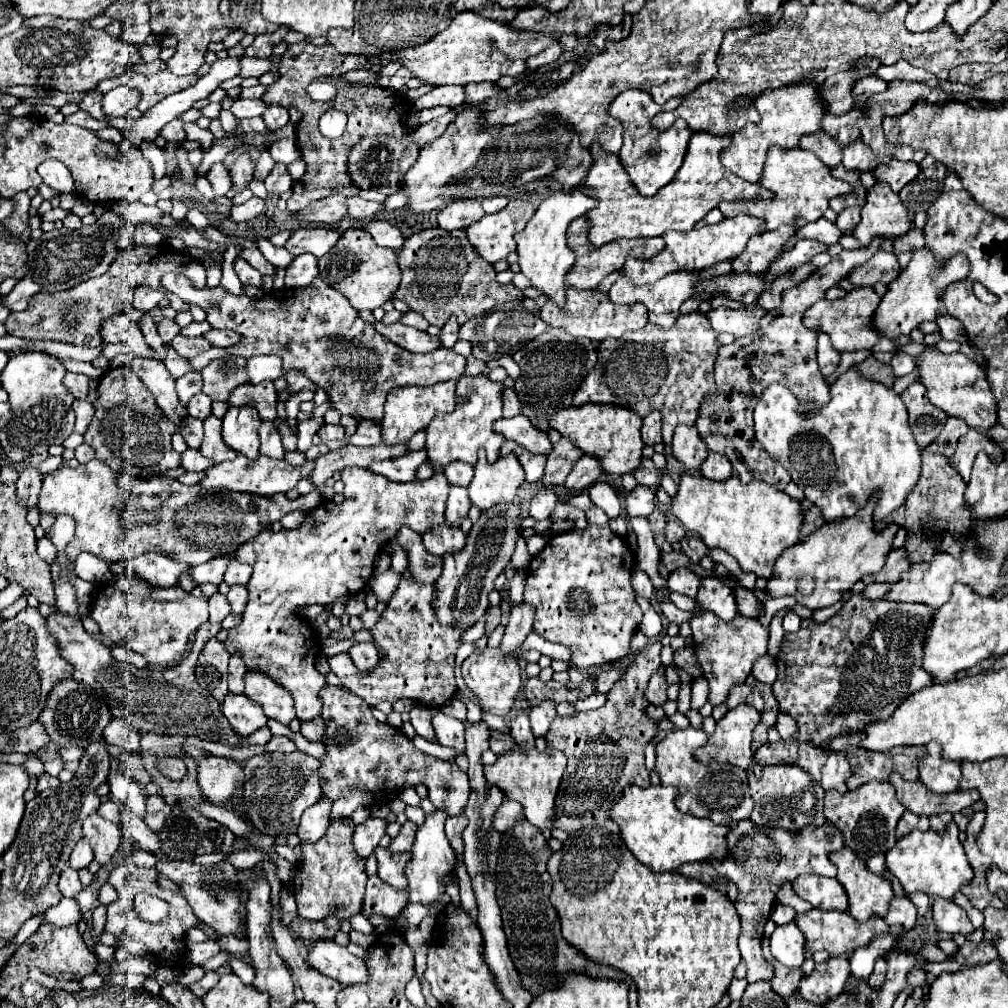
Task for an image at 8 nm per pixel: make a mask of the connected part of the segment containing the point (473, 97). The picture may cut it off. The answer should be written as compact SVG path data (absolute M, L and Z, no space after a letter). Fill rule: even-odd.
M483 81L483 83L469 83L469 85L465 85L465 95L467 95L467 101L483 101L485 97L491 97L491 95L495 95L495 93L499 93L501 91L501 87L497 87L495 83L487 83L487 81Z

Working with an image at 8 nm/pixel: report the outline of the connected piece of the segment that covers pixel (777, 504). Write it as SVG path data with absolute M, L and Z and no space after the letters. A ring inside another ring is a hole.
M687 471L681 475L677 495L671 499L671 513L685 529L699 535L709 549L723 549L739 561L743 571L759 577L773 573L775 559L783 549L797 543L803 523L799 501L763 481L743 485L735 475L727 481L711 481Z

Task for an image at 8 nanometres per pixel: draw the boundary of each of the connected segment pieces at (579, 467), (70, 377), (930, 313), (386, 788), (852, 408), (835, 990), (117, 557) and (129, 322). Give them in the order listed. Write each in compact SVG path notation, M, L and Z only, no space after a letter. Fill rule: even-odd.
M583 455L583 457L575 463L573 471L569 473L569 477L567 477L567 481L565 481L565 489L569 489L569 491L585 491L585 489L589 489L601 475L603 475L603 469L601 469L599 461L597 461L595 457Z
M67 373L63 379L63 385L69 389L69 393L75 399L85 399L89 393L89 377L87 375L77 375L77 373Z
M929 249L915 251L909 267L899 273L899 277L889 285L889 291L881 299L881 305L877 307L877 313L873 317L873 323L875 323L873 329L877 329L881 333L881 337L897 339L899 335L909 335L923 321L935 321L939 325L943 339L963 343L965 341L963 325L947 313L947 309L943 307L939 297L949 283L967 277L967 271L969 271L969 261L965 259L963 253L953 255L945 263L939 263Z
M325 685L321 689L321 703L323 703L321 717L325 721L323 743L327 747L327 755L321 761L321 787L323 787L323 799L333 803L331 819L351 819L351 815L357 807L361 807L361 805L373 807L371 803L375 803L375 799L379 795L391 797L391 795L397 795L405 785L415 787L419 783L423 783L429 789L427 797L439 811L447 813L451 817L463 813L471 787L469 787L467 773L463 773L455 765L455 759L437 759L437 757L429 757L429 755L417 751L409 737L405 737L401 731L397 731L389 723L379 723L371 715L371 707L361 697L349 693L347 689Z
M849 369L831 383L831 401L825 407L813 409L807 417L801 417L797 407L799 403L787 387L777 383L769 385L755 407L757 441L771 457L779 459L783 467L789 469L793 483L797 483L805 497L821 509L825 523L839 517L853 517L877 491L879 499L873 511L873 523L885 519L905 503L921 473L921 449L911 435L905 403L893 389L861 377L857 369Z
M831 957L825 963L815 965L809 977L803 977L799 983L799 993L813 1003L827 1005L833 997L843 991L843 985L849 977L849 961L845 957Z
M97 459L85 465L79 465L77 469L71 469L65 465L45 477L43 489L39 495L39 509L43 513L53 513L53 515L67 513L75 519L75 525L77 525L75 537L65 547L71 563L83 551L89 551L105 559L107 563L131 561L137 555L153 551L153 553L167 555L167 557L173 557L175 561L195 567L213 557L233 555L239 545L253 539L263 529L271 527L283 515L291 511L312 511L323 501L321 492L313 489L297 501L291 501L285 495L277 493L273 497L263 499L259 507L257 503L239 505L232 491L222 490L215 493L209 489L201 489L199 485L185 485L177 479L163 476L144 479L144 483L153 483L152 487L157 487L157 483L163 483L163 485L168 483L168 487L176 487L176 492L155 493L145 487L144 492L123 493L117 487L117 477L119 473L111 471L105 463ZM125 509L129 513L153 511L157 517L161 517L161 521L153 525L137 525L125 537L121 531L121 515Z
M115 313L101 323L101 337L107 343L125 343L135 357L153 357L153 349L145 343L139 325L127 313Z

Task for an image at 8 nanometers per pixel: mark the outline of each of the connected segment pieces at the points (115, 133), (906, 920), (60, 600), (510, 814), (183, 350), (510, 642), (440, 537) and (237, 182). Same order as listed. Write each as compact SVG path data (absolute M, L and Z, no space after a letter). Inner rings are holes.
M115 127L101 129L97 135L101 137L101 141L109 141L109 143L115 143L115 145L119 145L119 143L123 141L123 135L121 135L121 131L119 131L119 129L115 129Z
M903 897L903 899L893 899L891 901L891 909L889 913L885 915L885 921L889 927L895 927L895 925L901 925L903 931L901 931L901 937L911 931L915 927L915 921L917 921L917 909L915 905L909 901L909 897Z
M65 569L61 571L61 581L55 585L55 595L57 595L57 609L61 613L79 617L77 603L75 603L75 589L73 589L73 585L69 581L69 573Z
M505 799L505 805L497 809L497 817L493 817L493 829L499 829L499 833L505 833L507 829L513 827L515 821L521 821L523 817L523 807L517 801Z
M177 335L177 337L171 341L171 347L173 347L181 357L191 359L191 357L207 351L211 345L209 345L209 341L203 339L203 337L193 337L193 339L189 339L189 337Z
M517 605L511 609L511 619L505 627L505 635L503 635L503 641L499 645L501 651L505 653L515 653L525 637L533 631L533 609L529 605Z
M443 525L425 533L423 543L431 555L437 555L443 559L445 553L459 553L465 547L465 535L461 529Z
M241 151L237 161L229 167L231 171L231 179L233 179L233 187L237 191L249 187L251 179L253 179L253 165L251 165L251 157L249 157L249 151Z

